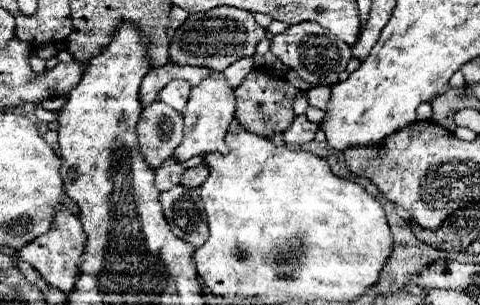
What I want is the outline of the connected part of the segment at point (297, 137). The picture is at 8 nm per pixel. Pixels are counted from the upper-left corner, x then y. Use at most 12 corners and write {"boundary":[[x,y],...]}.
{"boundary":[[304,114],[282,134],[286,144],[308,144],[318,126]]}

